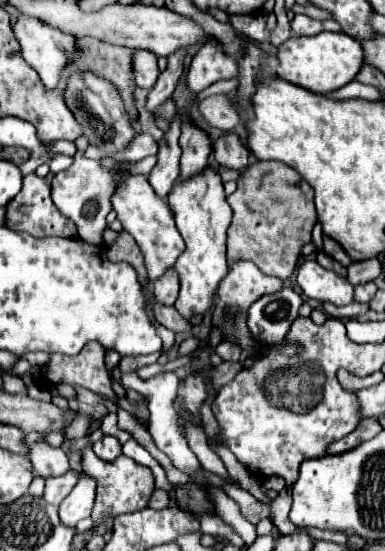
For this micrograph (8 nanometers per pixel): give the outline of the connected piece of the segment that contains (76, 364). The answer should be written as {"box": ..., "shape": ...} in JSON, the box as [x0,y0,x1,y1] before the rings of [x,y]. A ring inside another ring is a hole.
{"box":[42,341,116,401],"shape":[[[90,341],[74,357],[52,353],[50,363],[42,369],[42,377],[50,385],[60,385],[60,383],[80,385],[108,397],[110,401],[116,401],[104,365],[104,351],[106,349],[98,345],[98,341]]]}

